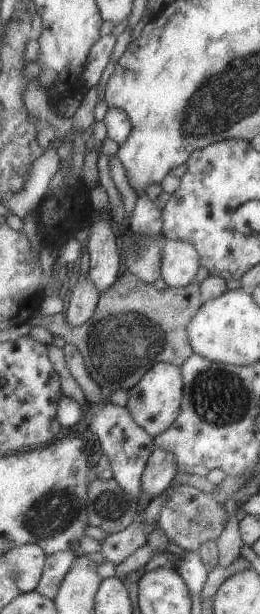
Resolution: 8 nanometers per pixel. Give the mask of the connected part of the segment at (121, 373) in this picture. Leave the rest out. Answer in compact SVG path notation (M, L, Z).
M122 269L108 288L98 292L94 312L84 324L77 327L68 324L64 313L45 317L39 314L30 321L30 327L40 326L52 336L59 336L65 343L74 345L83 358L85 369L102 392L111 393L119 388L128 391L153 364L163 362L179 367L193 353L188 344L186 327L202 303L199 284L195 281L180 288L158 290Z

